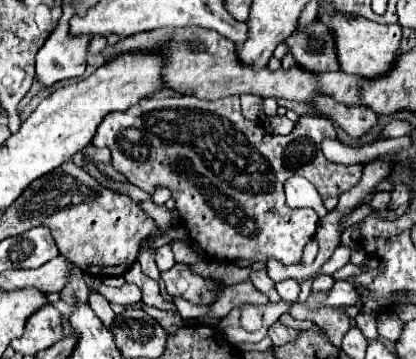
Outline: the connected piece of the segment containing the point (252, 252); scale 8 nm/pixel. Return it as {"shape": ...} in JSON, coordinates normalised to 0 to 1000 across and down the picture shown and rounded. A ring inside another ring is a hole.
{"shape":[[[421,265],[358,270],[310,309],[257,320],[233,359],[224,398],[233,398],[233,409],[262,409],[272,465],[344,532],[368,538],[373,521],[406,521],[435,627],[459,649],[459,666],[488,694],[493,710],[526,727],[599,727],[632,710],[656,716],[680,738],[704,738],[724,727],[728,688],[743,666],[752,666],[767,610],[752,582],[685,577],[685,504],[704,487],[724,487],[757,515],[776,554],[786,554],[815,549],[834,526],[853,521],[873,487],[868,454],[815,460],[781,443],[772,393],[786,382],[810,387],[805,348],[791,326],[724,320],[695,376],[661,376],[627,343],[599,337],[579,320],[570,265],[522,281],[488,281],[464,265]]]}

